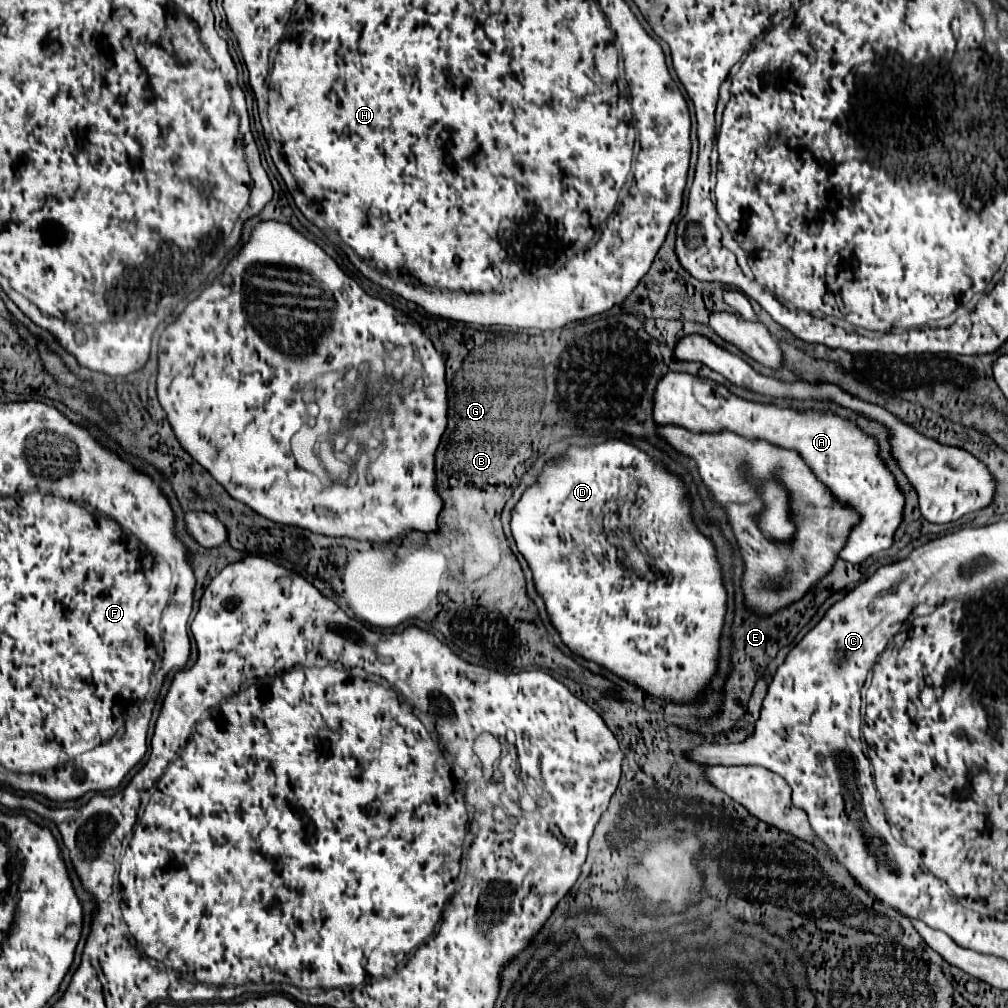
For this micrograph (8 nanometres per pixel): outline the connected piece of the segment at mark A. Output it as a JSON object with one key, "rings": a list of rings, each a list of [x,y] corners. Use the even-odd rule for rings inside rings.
{"rings":[[[668,373],[658,385],[654,393],[654,421],[660,425],[680,425],[692,433],[720,433],[732,431],[746,439],[762,439],[770,445],[792,449],[800,453],[804,463],[808,463],[810,471],[816,475],[820,483],[848,509],[858,513],[858,521],[850,531],[848,541],[838,551],[838,557],[850,563],[862,563],[866,557],[876,551],[888,549],[894,539],[894,531],[902,521],[904,495],[896,485],[894,475],[886,469],[886,465],[878,457],[878,445],[866,433],[862,433],[850,421],[836,417],[832,413],[816,413],[816,411],[794,411],[782,409],[776,405],[752,403],[732,395],[724,385],[714,381],[694,379],[688,373]],[[694,383],[708,383],[718,399],[718,409],[710,411],[694,397]]]}

